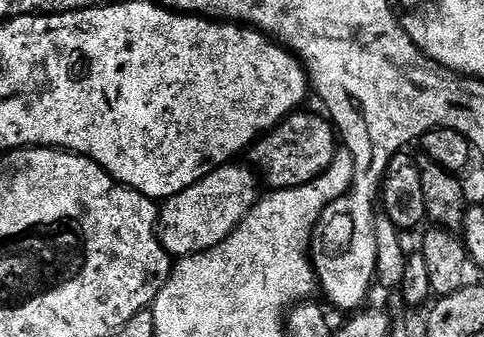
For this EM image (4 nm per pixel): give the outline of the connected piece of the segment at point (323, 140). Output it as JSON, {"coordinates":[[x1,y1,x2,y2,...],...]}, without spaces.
{"coordinates":[[294,112,264,135,265,176,273,190,290,190,315,182,338,157,339,134,328,117]]}

